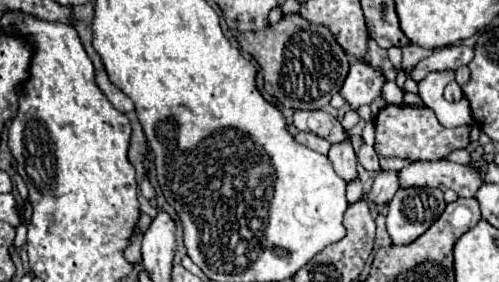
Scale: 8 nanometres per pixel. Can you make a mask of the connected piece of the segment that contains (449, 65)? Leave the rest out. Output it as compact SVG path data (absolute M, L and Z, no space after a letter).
M454 45L454 47L444 47L444 49L436 49L430 57L422 59L416 69L410 73L410 77L414 81L424 79L428 73L432 71L446 71L446 69L458 69L462 65L468 65L470 59L474 57L474 51L466 45Z

